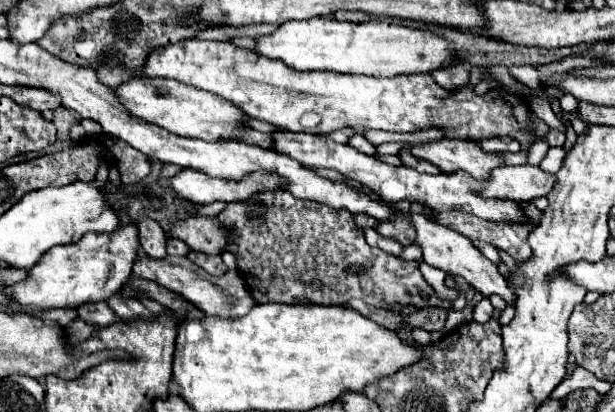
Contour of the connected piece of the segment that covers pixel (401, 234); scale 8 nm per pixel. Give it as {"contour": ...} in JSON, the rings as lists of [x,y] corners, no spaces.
{"contour":[[[398,212],[398,214],[392,214],[388,220],[380,222],[378,228],[376,228],[382,236],[386,238],[394,238],[398,240],[402,246],[410,246],[416,238],[416,230],[414,230],[414,224],[412,224],[412,216],[406,212]]]}

